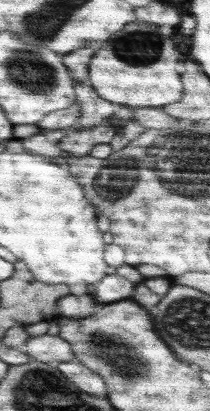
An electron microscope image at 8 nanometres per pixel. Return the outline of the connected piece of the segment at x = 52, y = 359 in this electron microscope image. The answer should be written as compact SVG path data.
M48 333L30 337L18 349L31 358L50 365L73 361L76 358L71 345L66 340L63 340L59 335L53 336Z

